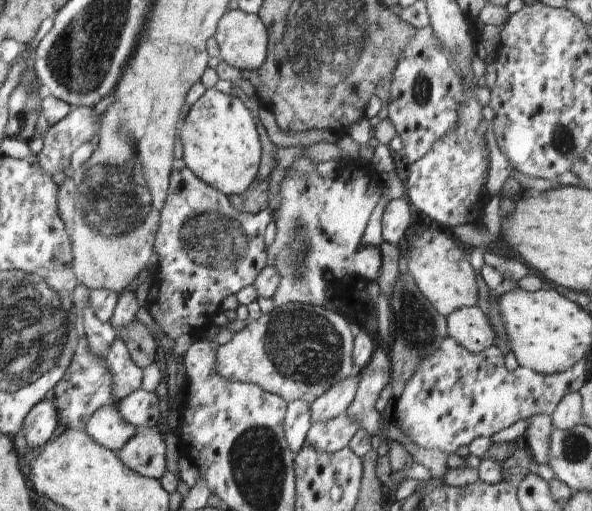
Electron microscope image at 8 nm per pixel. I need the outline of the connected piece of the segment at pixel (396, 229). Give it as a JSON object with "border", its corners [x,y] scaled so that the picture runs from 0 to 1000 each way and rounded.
{"border":[[[681,387],[662,389],[652,395],[644,425],[645,464],[659,479],[674,479],[682,468],[682,452],[696,432],[693,393]]]}

